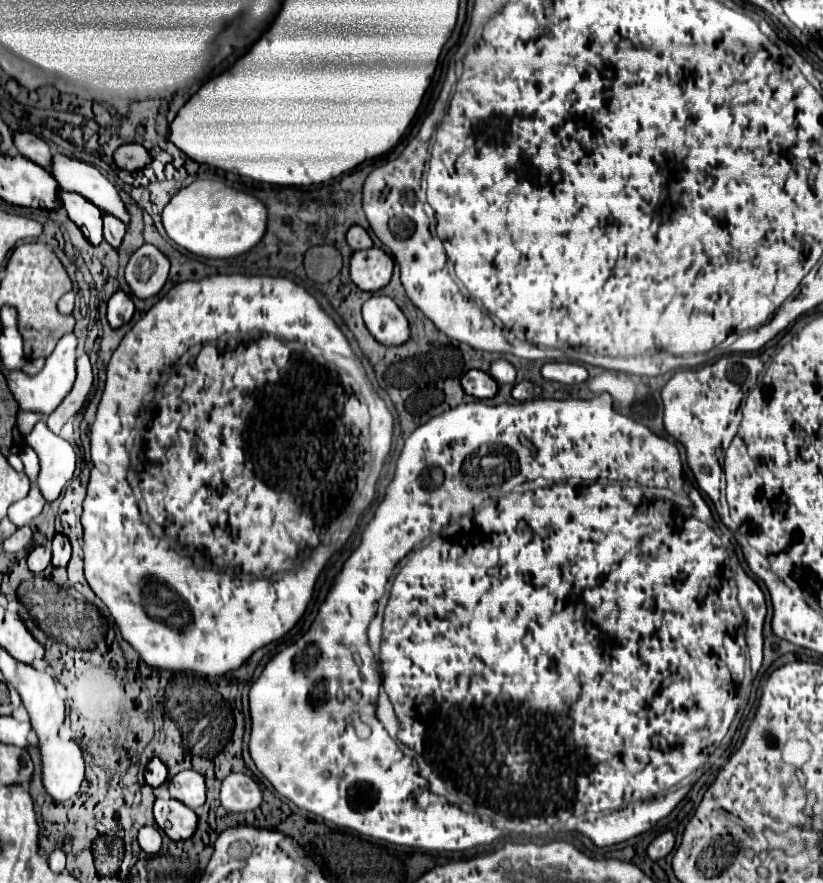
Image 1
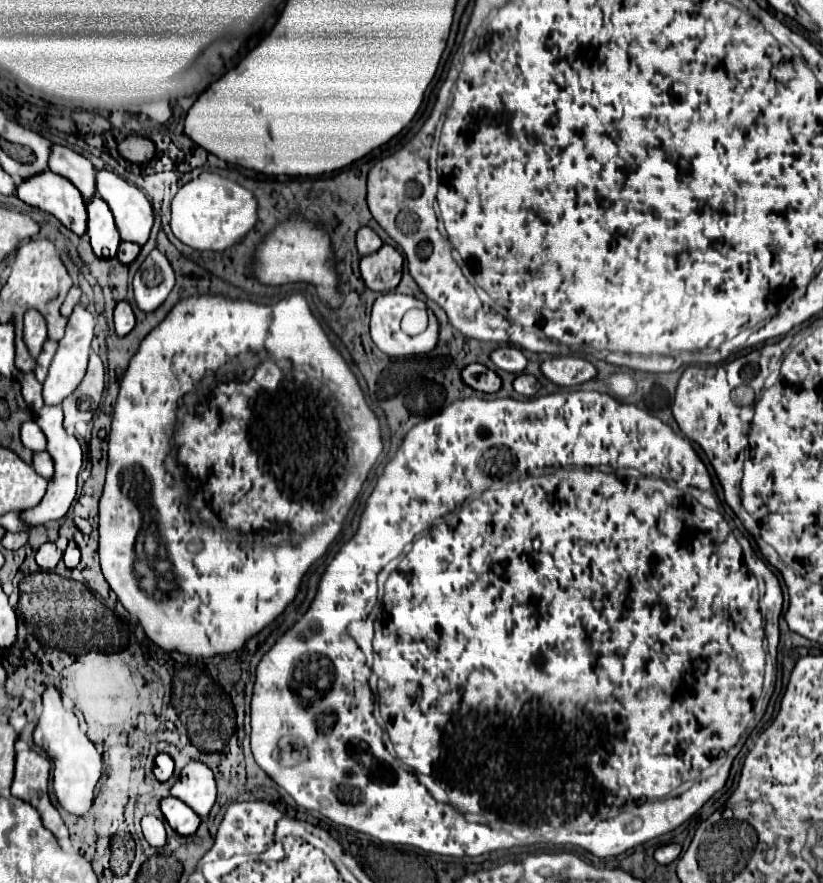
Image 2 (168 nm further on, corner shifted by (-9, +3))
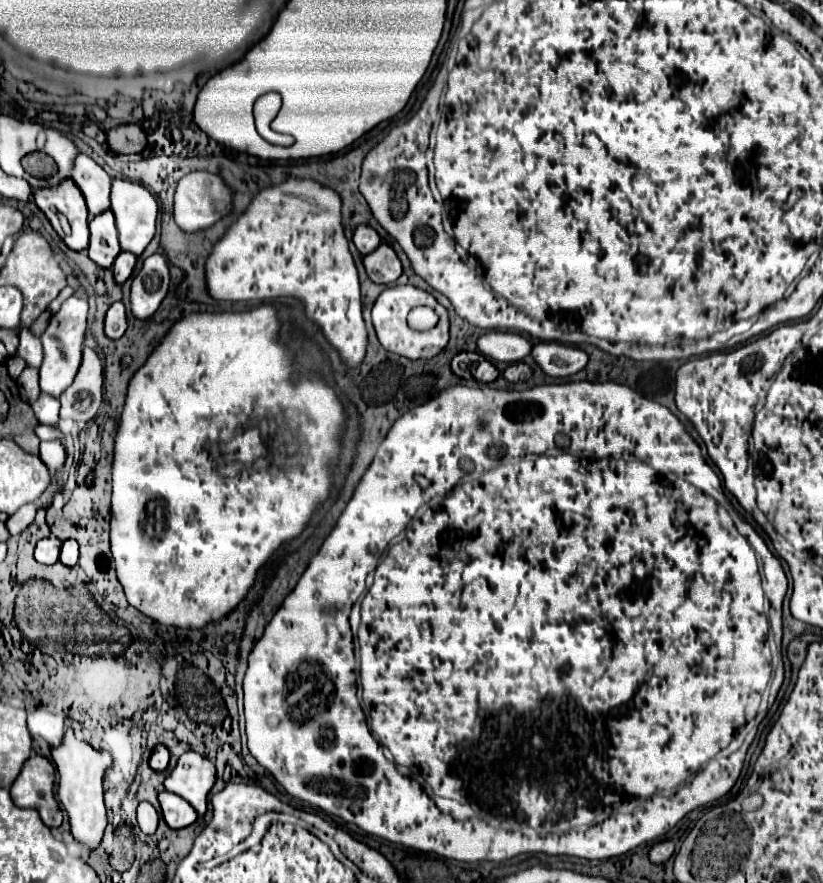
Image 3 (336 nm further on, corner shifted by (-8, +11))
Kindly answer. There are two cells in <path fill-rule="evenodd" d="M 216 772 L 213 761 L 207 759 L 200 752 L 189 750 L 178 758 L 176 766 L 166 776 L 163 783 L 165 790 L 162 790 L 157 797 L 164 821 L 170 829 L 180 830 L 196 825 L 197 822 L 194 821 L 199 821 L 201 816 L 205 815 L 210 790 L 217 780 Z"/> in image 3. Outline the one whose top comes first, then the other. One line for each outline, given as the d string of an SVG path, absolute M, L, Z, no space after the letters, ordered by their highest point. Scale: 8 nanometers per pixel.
M189 750L182 754L174 769L163 783L165 791L182 797L194 808L197 815L205 815L209 794L217 780L217 770L212 760L200 752Z
M163 791L158 795L158 802L164 821L168 824L170 829L180 830L196 825L196 820L200 817L188 801L182 797L171 793L171 791Z

